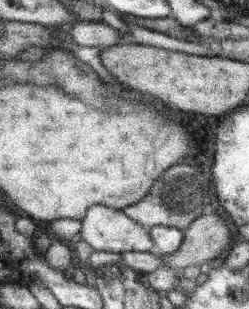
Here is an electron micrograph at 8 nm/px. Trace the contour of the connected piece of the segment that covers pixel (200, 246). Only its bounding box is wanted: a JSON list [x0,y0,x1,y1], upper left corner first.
[157,210,231,271]

